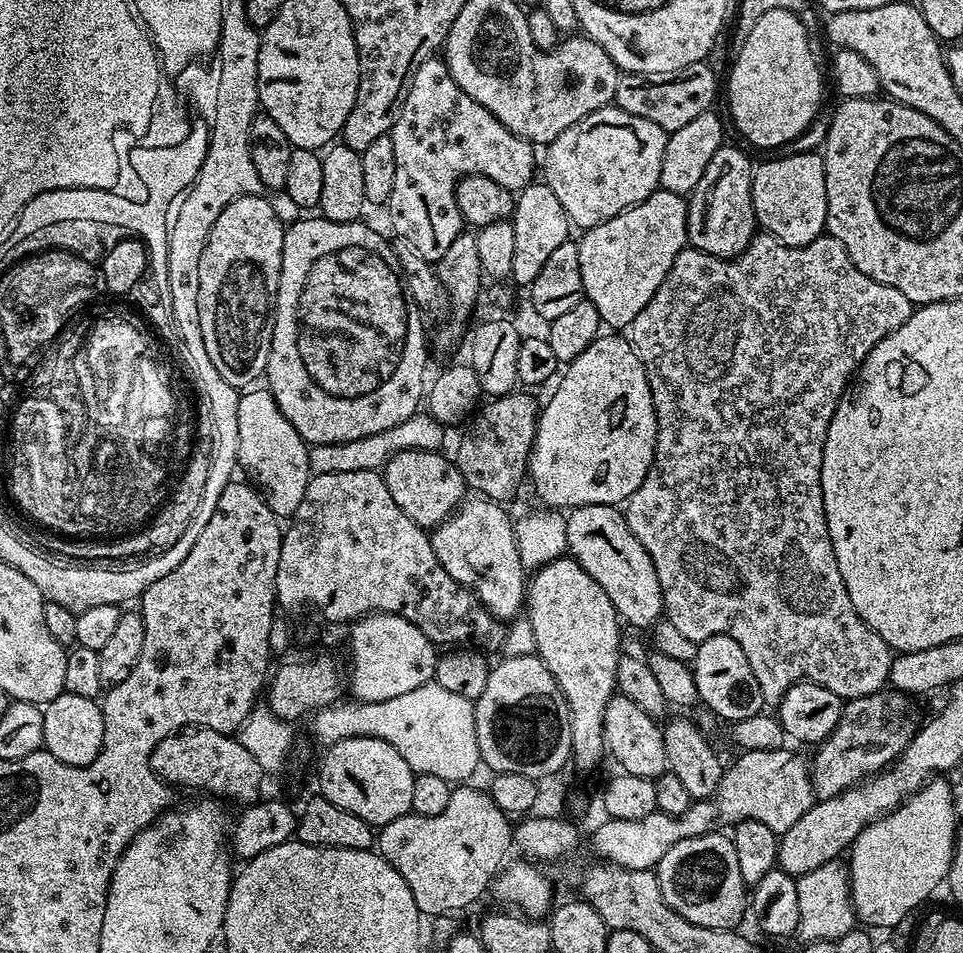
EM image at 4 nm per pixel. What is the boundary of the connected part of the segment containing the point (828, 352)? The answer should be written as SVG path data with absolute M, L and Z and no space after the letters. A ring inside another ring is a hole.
M757 234L752 237L752 243L747 250L731 260L723 260L721 256L711 256L698 251L697 248L686 246L678 254L678 258L674 258L674 266L666 274L662 286L658 286L654 298L646 302L638 318L634 318L630 325L632 347L635 348L646 370L648 385L652 391L652 401L656 407L656 456L652 460L642 486L638 486L638 490L634 490L634 494L626 501L628 525L630 530L634 530L638 542L646 546L646 554L650 554L654 562L654 570L658 574L664 594L667 623L673 624L684 637L697 642L711 636L734 638L734 642L742 646L750 662L750 670L754 670L754 678L769 709L771 707L772 710L779 709L790 686L801 682L820 684L844 702L856 700L860 696L877 695L881 691L880 687L889 683L888 672L892 669L893 649L889 648L888 643L874 629L869 628L868 623L854 610L850 602L850 594L846 594L846 586L838 570L838 558L834 558L834 546L830 542L822 498L822 456L830 422L834 418L836 407L845 399L853 376L859 371L870 351L891 332L898 330L898 326L906 323L912 317L913 311L914 306L908 301L906 294L902 294L902 290L894 290L894 286L879 284L874 282L874 278L862 274L862 270L854 266L848 251L842 246L842 242L838 242L838 238L822 234L806 246L791 248L780 243L774 236ZM708 278L712 280L712 284L722 286L718 290L712 290L712 292L722 292L722 294L714 294L714 298L726 302L726 308L720 310L720 336L736 336L736 340L728 340L728 344L736 344L740 352L748 348L748 344L740 340L740 328L748 328L744 320L756 320L756 316L748 316L748 312L756 312L756 308L748 308L748 304L756 304L756 296L764 296L764 348L752 348L752 380L728 380L728 376L724 376L724 368L716 368L716 360L706 360L706 364L696 364L696 376L692 376L686 366L684 350L682 350L682 334L684 334L684 324L692 314L692 308L690 312L682 312L680 318L676 316L670 318L666 314L666 300L668 296L670 300L684 300L682 292L696 292L694 300L696 304L702 304L706 296L712 296L710 290L706 292L702 288Z

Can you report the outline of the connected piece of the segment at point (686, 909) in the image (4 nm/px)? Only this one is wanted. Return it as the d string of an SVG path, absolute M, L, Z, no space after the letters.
M709 830L702 836L682 838L682 842L674 842L674 846L666 850L654 871L662 898L666 898L669 906L682 914L682 918L698 926L732 930L746 916L746 885L731 835L724 833L723 836L720 832Z

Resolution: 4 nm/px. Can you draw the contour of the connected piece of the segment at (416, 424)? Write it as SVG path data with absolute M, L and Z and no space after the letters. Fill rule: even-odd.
M417 414L406 418L398 426L390 430L382 430L378 434L370 434L366 438L358 438L354 442L341 444L314 444L308 453L308 462L311 471L315 474L338 474L346 470L370 470L371 472L383 469L389 458L399 452L413 448L419 452L434 452L444 440L445 429L433 420L431 415Z

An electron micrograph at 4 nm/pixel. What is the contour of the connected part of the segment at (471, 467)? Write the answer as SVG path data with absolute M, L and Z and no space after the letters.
M516 390L516 391L509 393L506 396L497 397L496 399L493 399L491 402L488 402L492 404L488 404L484 408L482 406L479 409L479 412L480 411L481 412L477 416L472 426L472 430L469 432L468 435L465 436L464 440L459 444L456 450L456 456L454 455L454 463L456 465L456 468L459 470L459 472L462 473L465 483L471 489L473 487L474 489L480 491L477 493L480 493L483 497L486 497L487 499L493 502L505 502L504 500L510 499L517 492L522 482L522 478L525 479L525 476L527 473L527 461L528 461L529 456L531 455L532 443L536 437L536 421L538 419L538 404L536 408L535 400L530 395L524 394L520 391L522 390Z

